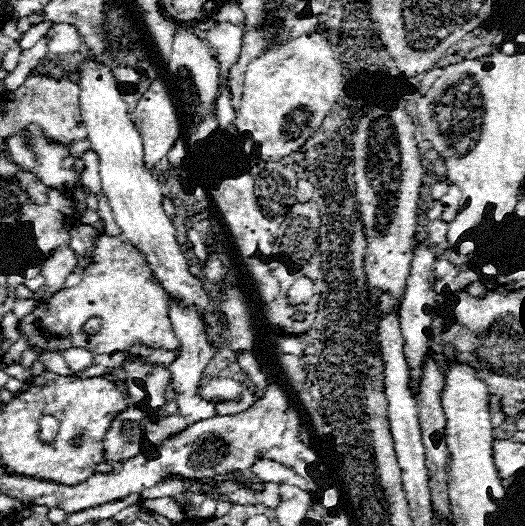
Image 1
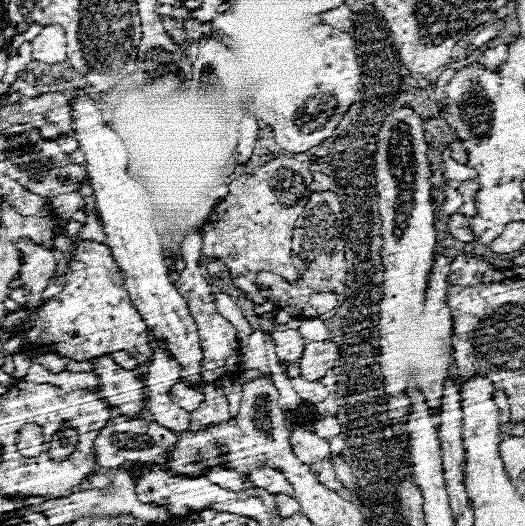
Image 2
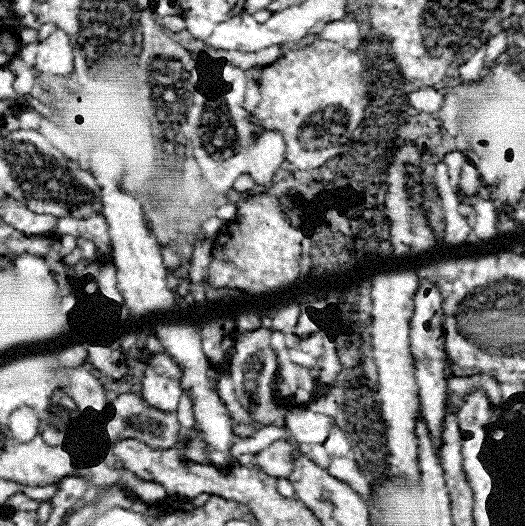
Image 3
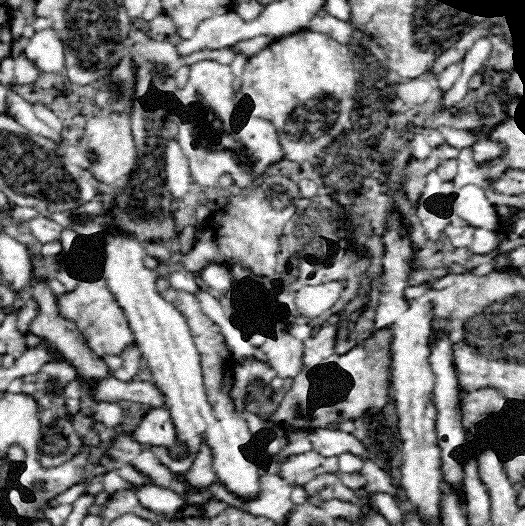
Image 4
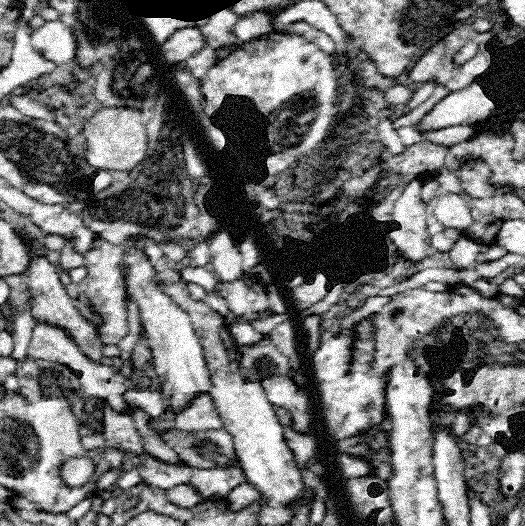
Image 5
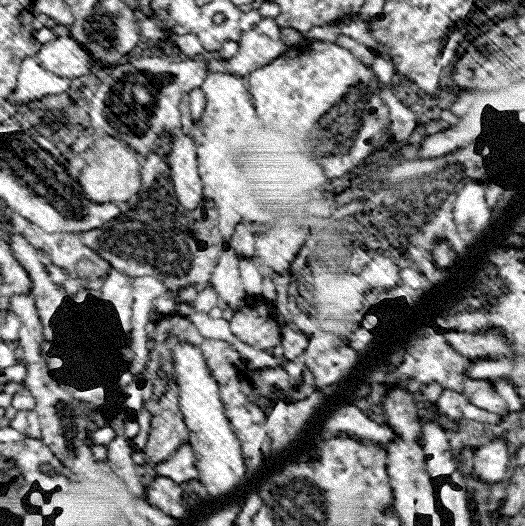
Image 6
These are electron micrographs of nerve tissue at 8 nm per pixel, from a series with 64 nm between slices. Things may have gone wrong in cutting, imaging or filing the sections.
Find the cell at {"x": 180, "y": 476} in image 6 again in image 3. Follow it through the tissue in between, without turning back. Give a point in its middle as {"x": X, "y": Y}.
{"x": 164, "y": 393}

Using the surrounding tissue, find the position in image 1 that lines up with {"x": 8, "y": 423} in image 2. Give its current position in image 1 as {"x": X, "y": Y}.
{"x": 24, "y": 416}

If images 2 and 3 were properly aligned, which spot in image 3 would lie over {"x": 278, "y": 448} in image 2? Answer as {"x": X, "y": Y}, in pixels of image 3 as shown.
{"x": 272, "y": 425}

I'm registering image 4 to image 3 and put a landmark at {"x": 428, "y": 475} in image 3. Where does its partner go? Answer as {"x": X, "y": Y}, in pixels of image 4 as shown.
{"x": 443, "y": 483}

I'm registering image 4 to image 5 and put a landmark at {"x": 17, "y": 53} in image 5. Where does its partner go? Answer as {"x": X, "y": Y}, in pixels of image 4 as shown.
{"x": 15, "y": 61}

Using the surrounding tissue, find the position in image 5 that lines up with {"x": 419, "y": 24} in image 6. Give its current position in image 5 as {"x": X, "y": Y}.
{"x": 386, "y": 5}

